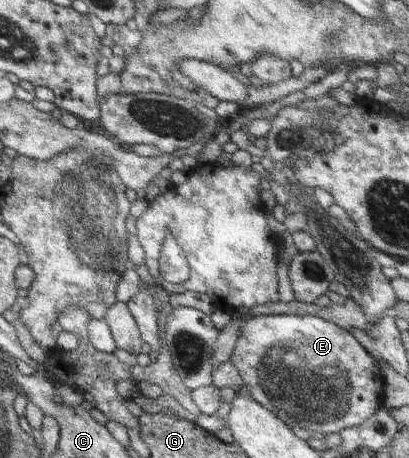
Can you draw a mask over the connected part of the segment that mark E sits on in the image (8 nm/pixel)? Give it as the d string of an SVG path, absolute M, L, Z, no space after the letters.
M263 313L247 318L240 326L230 361L237 367L244 388L251 396L290 427L300 426L311 433L338 433L361 425L371 414L383 408L384 380L376 360L351 330L319 316Z

